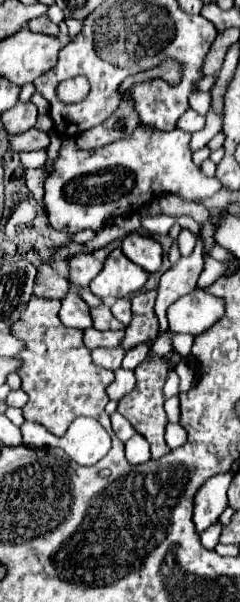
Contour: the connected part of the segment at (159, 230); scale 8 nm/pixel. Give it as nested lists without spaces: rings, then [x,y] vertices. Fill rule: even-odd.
[[[147,216],[141,220],[143,228],[149,232],[149,234],[167,234],[169,228],[175,224],[175,218],[173,216]]]

